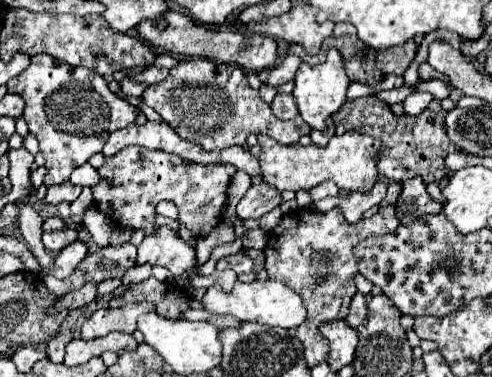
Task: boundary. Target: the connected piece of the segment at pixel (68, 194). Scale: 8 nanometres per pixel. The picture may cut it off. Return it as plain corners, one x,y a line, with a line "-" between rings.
64,181
60,185
54,185
54,187
48,187
48,193
46,193
46,205
58,205
62,201
66,203
72,203
78,195
80,195
82,187
74,187
70,181

